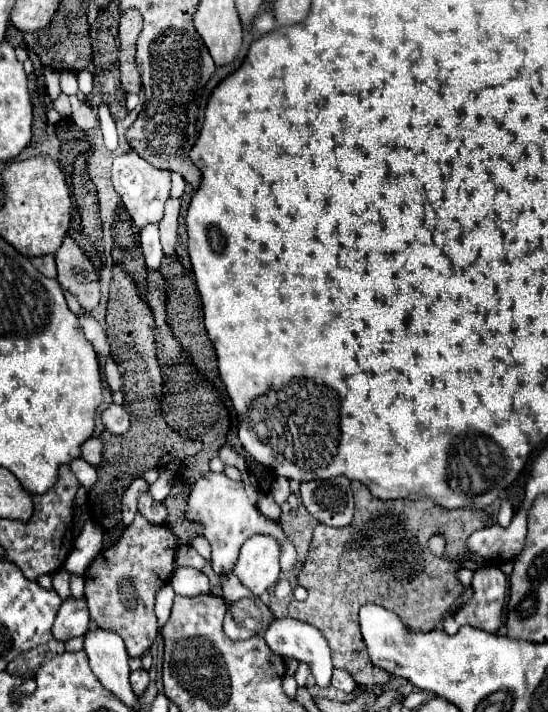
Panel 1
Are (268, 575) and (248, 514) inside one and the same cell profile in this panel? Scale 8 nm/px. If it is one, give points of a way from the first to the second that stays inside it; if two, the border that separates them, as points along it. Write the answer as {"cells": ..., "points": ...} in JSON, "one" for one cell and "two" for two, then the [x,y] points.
{"cells":"two","points":[[233,573],[242,545],[250,537],[260,534],[273,537],[278,542],[278,545],[281,546],[281,559],[279,562],[283,574]]}

